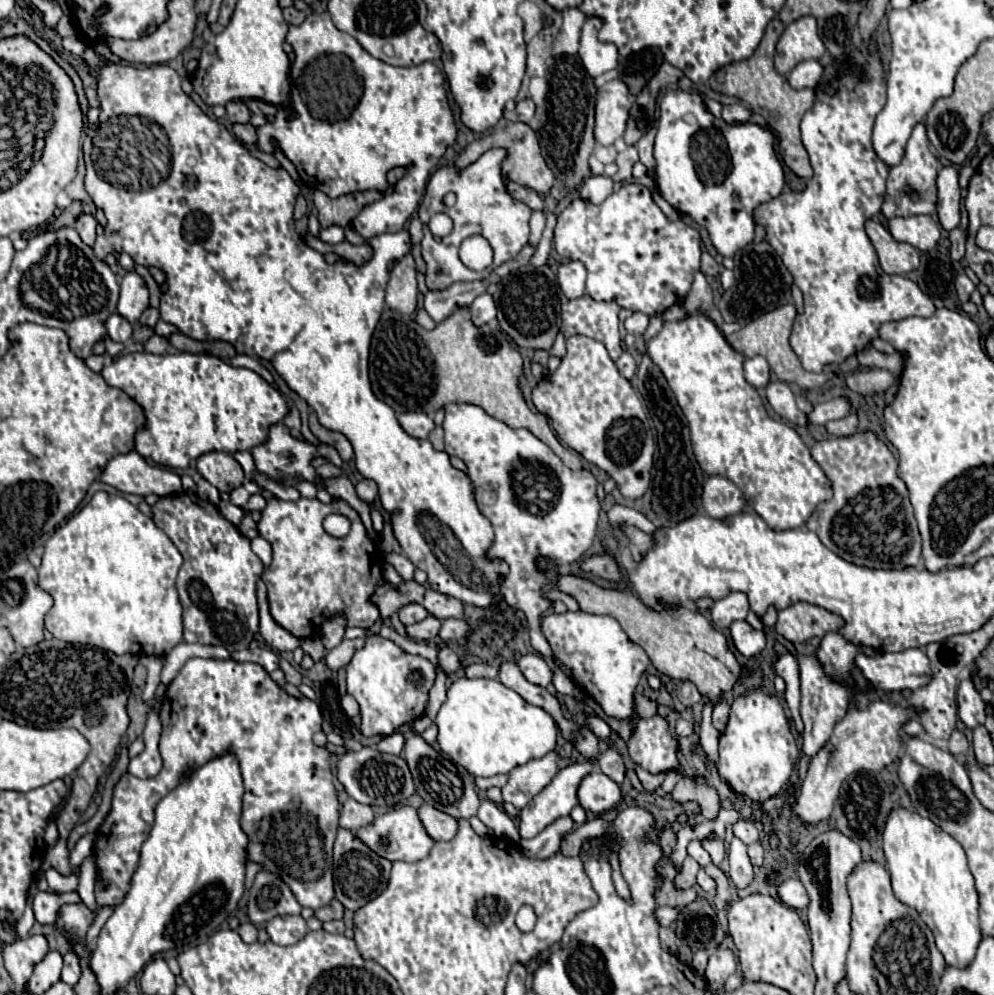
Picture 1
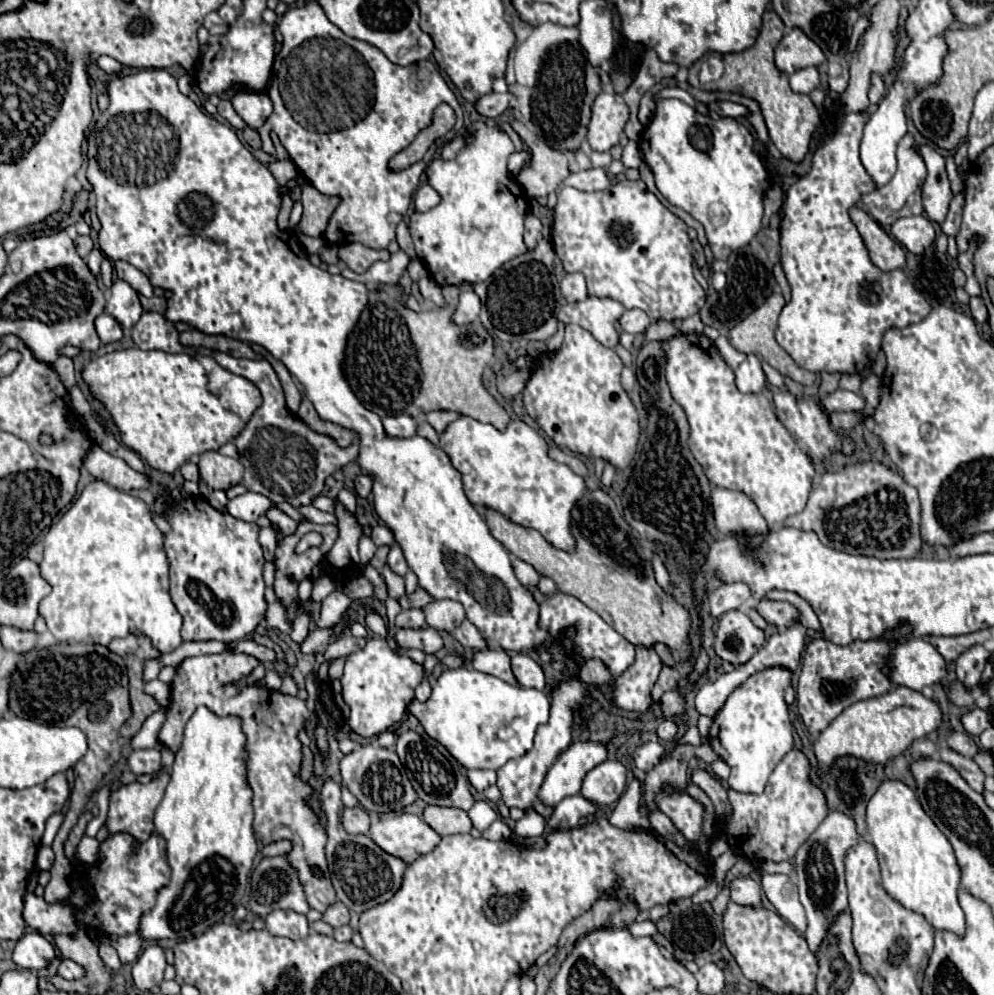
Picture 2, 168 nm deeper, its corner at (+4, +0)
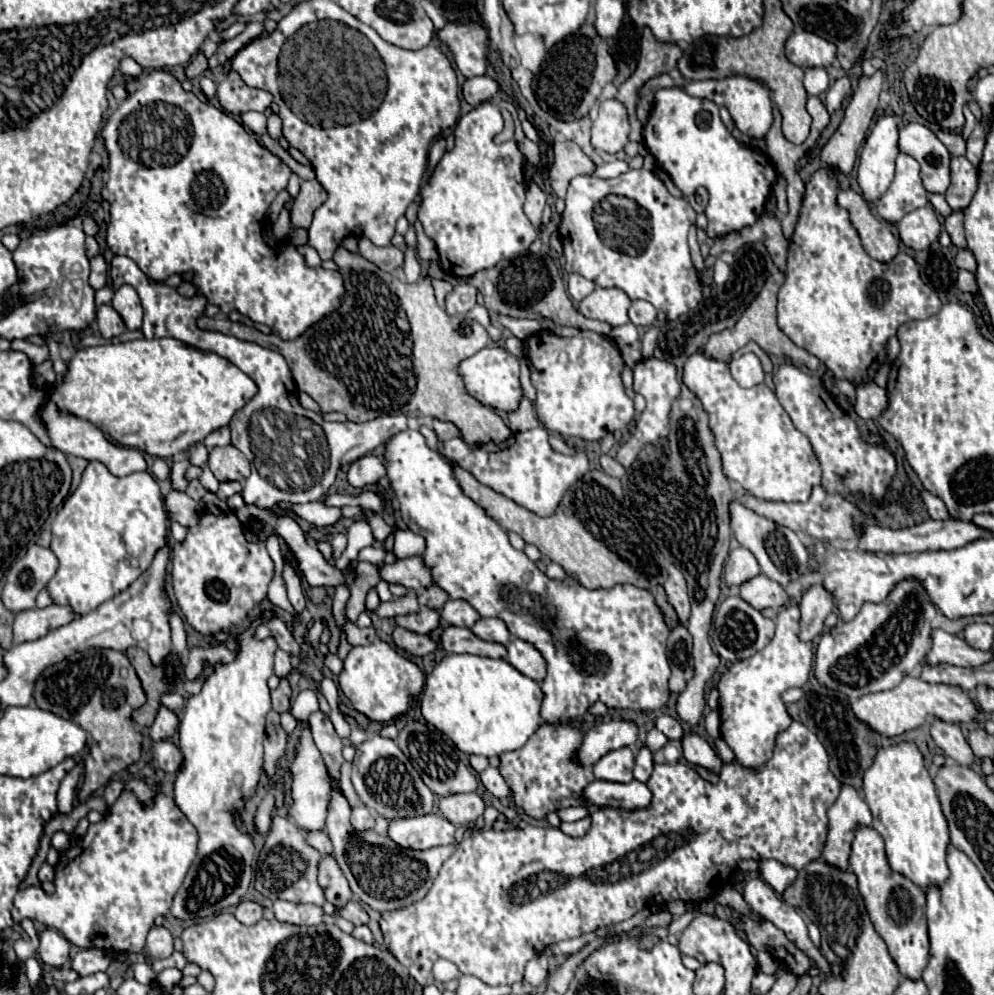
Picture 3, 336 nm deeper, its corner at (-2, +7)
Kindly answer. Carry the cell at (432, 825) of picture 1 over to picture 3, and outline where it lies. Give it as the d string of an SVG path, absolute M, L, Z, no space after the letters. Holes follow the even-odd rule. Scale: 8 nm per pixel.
M478 793L448 795L440 799L440 811L450 823L462 825L478 819L484 813L484 801Z

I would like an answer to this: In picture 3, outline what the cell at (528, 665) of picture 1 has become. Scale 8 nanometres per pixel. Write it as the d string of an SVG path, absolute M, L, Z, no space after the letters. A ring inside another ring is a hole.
M512 639L508 647L508 661L526 677L534 681L542 681L546 677L546 661L540 651L522 639Z

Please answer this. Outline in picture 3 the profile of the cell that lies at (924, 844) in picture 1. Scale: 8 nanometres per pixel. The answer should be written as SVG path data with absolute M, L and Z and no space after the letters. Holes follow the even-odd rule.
M900 741L876 751L872 765L864 771L864 799L874 817L872 827L886 841L886 855L894 871L906 875L922 889L948 879L948 825L936 797L936 787L916 743Z

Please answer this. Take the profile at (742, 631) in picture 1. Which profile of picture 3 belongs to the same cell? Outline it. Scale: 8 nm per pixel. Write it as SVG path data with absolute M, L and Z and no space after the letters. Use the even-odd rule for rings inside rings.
M726 597L714 617L714 633L712 633L712 645L716 649L716 653L734 663L740 659L748 659L754 653L758 653L760 649L764 649L768 645L768 641L774 635L774 621L766 619L758 609L754 609L752 605L748 605L742 597Z

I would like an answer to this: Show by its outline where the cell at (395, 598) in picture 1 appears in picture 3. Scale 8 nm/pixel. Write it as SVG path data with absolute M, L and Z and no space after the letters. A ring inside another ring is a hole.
M432 585L428 589L422 589L420 595L418 595L420 605L422 607L430 607L434 611L440 611L448 599L450 599L448 593L444 593L444 589L440 589L438 585Z

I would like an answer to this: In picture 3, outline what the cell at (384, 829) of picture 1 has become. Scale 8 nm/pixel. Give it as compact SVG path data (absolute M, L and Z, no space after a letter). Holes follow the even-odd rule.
M436 813L410 819L392 819L388 829L390 839L406 849L430 849L448 845L454 841L454 831L456 825Z

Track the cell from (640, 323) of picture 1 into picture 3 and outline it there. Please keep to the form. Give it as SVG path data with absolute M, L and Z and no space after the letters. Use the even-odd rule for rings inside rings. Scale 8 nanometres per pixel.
M632 301L630 321L634 325L652 325L656 321L656 309L648 301Z

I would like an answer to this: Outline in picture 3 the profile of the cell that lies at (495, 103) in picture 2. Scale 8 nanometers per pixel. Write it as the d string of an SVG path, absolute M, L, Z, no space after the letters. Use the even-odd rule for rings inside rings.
M488 75L484 77L470 77L462 83L462 95L466 99L466 103L470 103L472 107L492 99L492 95L498 91L496 81Z

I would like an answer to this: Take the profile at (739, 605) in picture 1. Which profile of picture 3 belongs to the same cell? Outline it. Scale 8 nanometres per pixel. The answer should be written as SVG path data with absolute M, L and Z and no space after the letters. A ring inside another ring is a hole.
M736 547L730 551L724 563L724 579L728 585L742 585L744 581L756 577L760 573L760 565L750 549Z

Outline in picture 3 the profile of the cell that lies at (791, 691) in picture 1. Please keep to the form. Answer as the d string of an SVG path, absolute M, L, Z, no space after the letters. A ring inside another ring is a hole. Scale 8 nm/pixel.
M822 583L808 587L800 601L800 637L804 641L816 639L816 635L824 631L824 619L834 611L834 607L836 601L832 601L832 593L828 593Z

